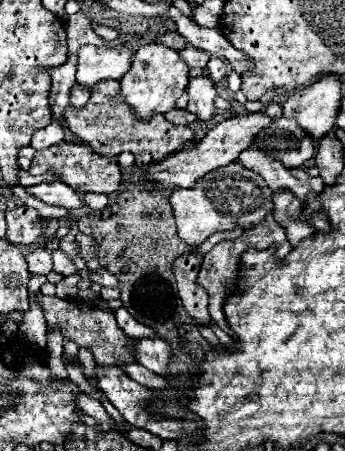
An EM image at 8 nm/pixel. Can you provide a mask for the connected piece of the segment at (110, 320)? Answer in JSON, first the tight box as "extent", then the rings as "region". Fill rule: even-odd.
{"extent":[36,292,136,368],"region":[[[42,292],[36,294],[36,302],[44,310],[44,318],[46,318],[46,326],[48,326],[46,334],[50,334],[52,330],[58,328],[64,338],[76,342],[82,348],[88,348],[94,354],[98,368],[112,368],[112,366],[124,368],[124,366],[136,362],[136,352],[132,346],[132,344],[136,344],[136,340],[130,336],[124,336],[124,332],[120,332],[114,312],[100,310],[80,298],[62,300],[58,296],[44,296]]]}

